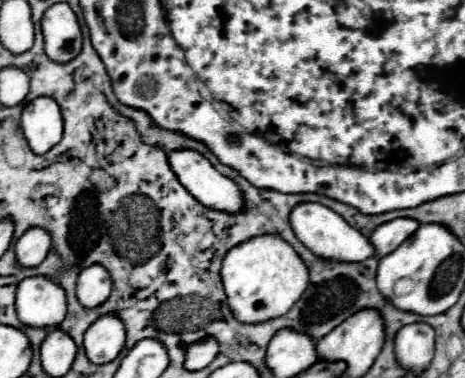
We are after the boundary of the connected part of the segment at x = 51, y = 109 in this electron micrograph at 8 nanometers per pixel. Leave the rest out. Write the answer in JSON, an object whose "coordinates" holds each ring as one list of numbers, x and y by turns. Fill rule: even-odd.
{"coordinates":[[49,96,27,102,21,114,23,134,35,154,45,154,63,136,63,116,59,104]]}

